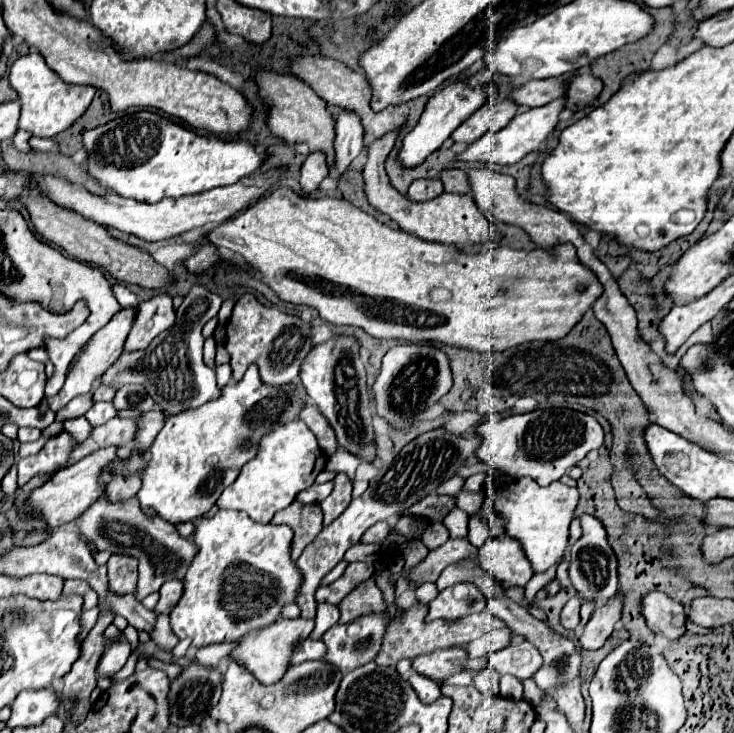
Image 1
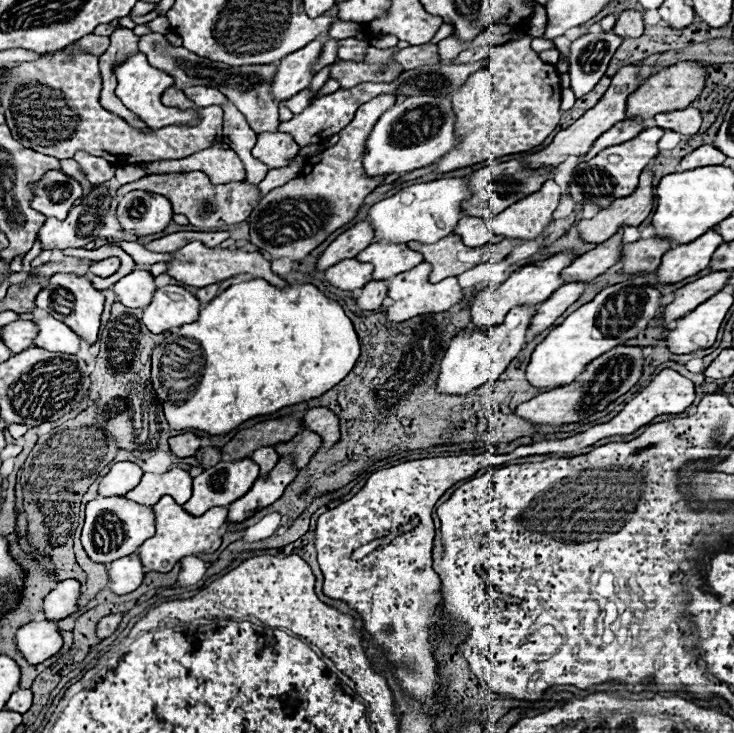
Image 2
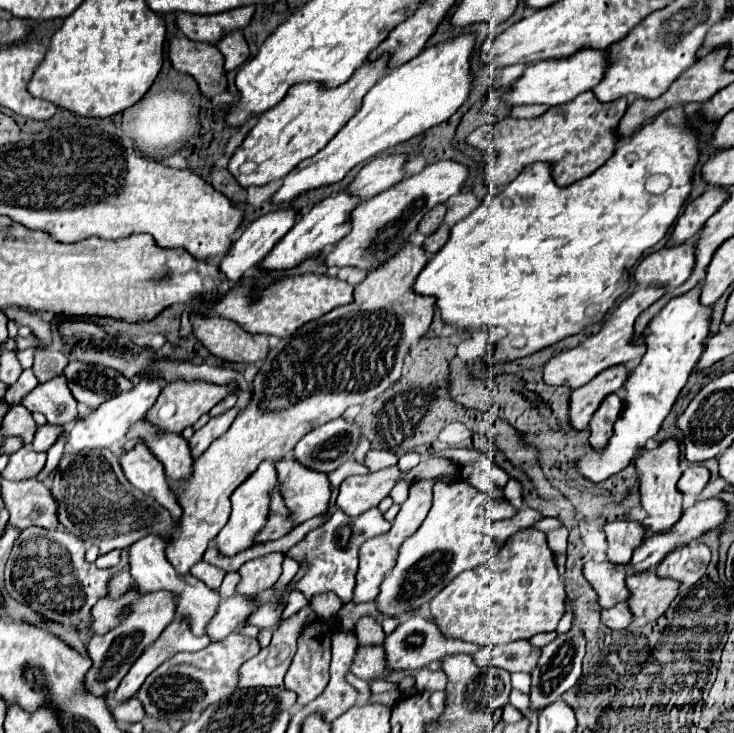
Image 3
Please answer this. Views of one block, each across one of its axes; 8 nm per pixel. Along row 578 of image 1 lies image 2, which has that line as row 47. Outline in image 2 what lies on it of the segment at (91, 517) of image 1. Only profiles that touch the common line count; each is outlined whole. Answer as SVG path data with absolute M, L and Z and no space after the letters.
M144 34L138 42L140 52L144 52L148 56L148 62L154 68L160 68L164 72L168 72L174 80L176 80L176 88L184 90L190 86L208 86L208 88L218 88L244 116L246 122L250 124L250 128L256 134L262 132L276 132L278 128L278 102L272 100L270 92L268 92L268 84L272 82L274 64L258 64L258 66L242 66L242 68L228 68L226 64L212 64L212 60L204 60L200 56L194 56L192 52L188 52L186 48L174 48L166 42L166 36L162 34Z

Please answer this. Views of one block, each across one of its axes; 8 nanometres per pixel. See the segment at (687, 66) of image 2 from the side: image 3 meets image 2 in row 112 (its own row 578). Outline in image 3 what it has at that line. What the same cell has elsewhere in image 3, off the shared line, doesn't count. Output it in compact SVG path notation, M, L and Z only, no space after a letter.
M648 570L648 574L628 574L626 588L630 592L630 612L644 624L660 618L668 610L672 598L678 594L676 586L672 586L672 582L660 582L654 570Z

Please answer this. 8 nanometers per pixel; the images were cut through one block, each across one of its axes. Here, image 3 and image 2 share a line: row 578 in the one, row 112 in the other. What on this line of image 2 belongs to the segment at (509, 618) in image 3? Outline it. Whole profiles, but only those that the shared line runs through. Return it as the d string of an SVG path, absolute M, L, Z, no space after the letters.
M530 36L496 46L490 54L490 66L472 74L468 82L454 92L452 110L456 114L456 136L460 142L440 160L432 172L452 172L508 154L529 152L540 146L560 122L560 74L530 50Z

